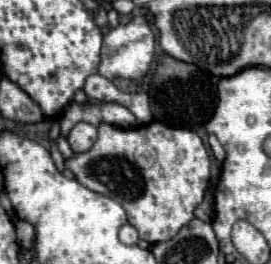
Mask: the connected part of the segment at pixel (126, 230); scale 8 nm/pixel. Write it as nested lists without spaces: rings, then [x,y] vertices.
[[[124,225],[120,229],[120,241],[124,245],[136,245],[138,243],[138,231],[132,225]]]

